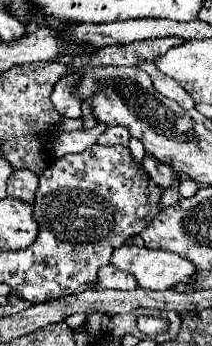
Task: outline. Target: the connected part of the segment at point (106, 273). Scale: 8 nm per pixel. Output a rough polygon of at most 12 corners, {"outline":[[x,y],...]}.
{"outline":[[113,265],[99,269],[99,289],[135,289],[131,273]]}

